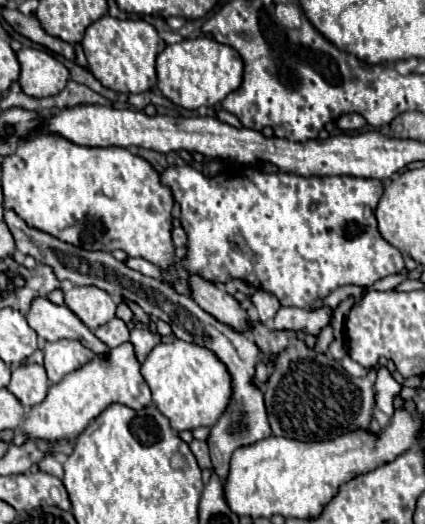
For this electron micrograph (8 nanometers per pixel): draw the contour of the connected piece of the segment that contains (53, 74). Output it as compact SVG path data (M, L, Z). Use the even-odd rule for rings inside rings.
M24 48L16 56L22 68L18 82L24 94L32 98L46 98L56 96L66 88L70 72L50 52Z

